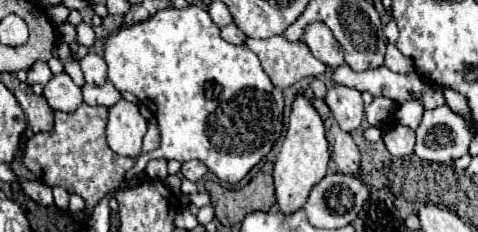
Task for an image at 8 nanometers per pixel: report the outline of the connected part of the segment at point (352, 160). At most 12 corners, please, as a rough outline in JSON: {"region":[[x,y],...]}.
{"region":[[313,98],[325,122],[333,172],[361,174],[361,154],[327,104]]}

